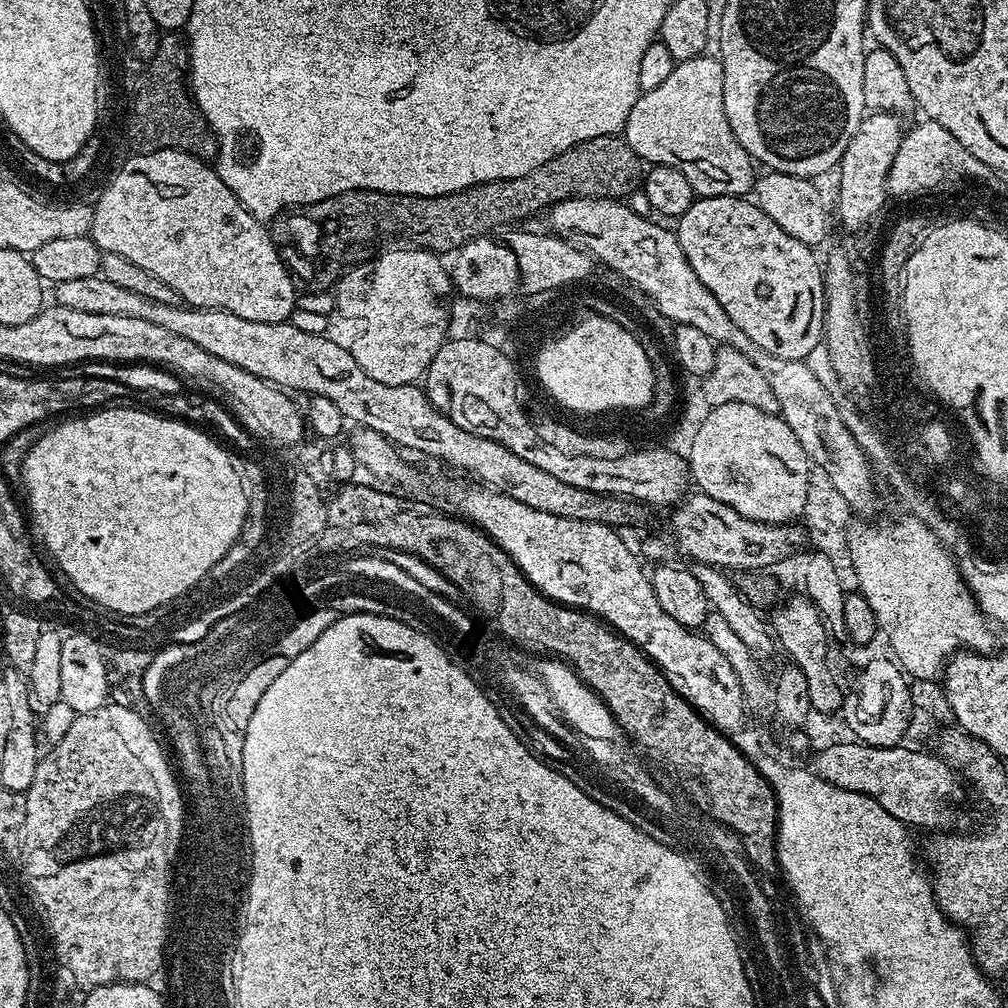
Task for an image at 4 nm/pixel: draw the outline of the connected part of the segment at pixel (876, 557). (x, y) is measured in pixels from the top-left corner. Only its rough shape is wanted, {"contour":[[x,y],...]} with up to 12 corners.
{"contour":[[916,516],[852,524],[848,554],[891,655],[936,680],[997,629]]}

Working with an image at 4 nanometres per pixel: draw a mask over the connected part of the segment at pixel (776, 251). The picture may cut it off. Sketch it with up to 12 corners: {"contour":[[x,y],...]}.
{"contour":[[739,196],[674,231],[730,322],[805,361],[824,335],[811,247]]}

